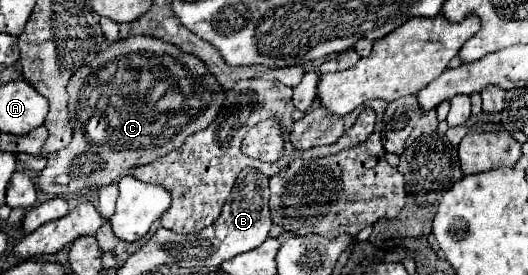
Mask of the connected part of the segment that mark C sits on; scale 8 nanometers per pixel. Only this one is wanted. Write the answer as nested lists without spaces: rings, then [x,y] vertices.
[[[135,35],[111,43],[89,65],[83,65],[73,73],[67,85],[69,113],[73,115],[73,141],[47,157],[47,167],[39,175],[39,187],[51,195],[105,187],[127,175],[133,165],[151,163],[169,151],[179,149],[189,135],[205,129],[225,103],[223,87],[209,69],[205,71],[205,67],[207,65],[197,55],[183,53],[179,47],[157,37]]]

